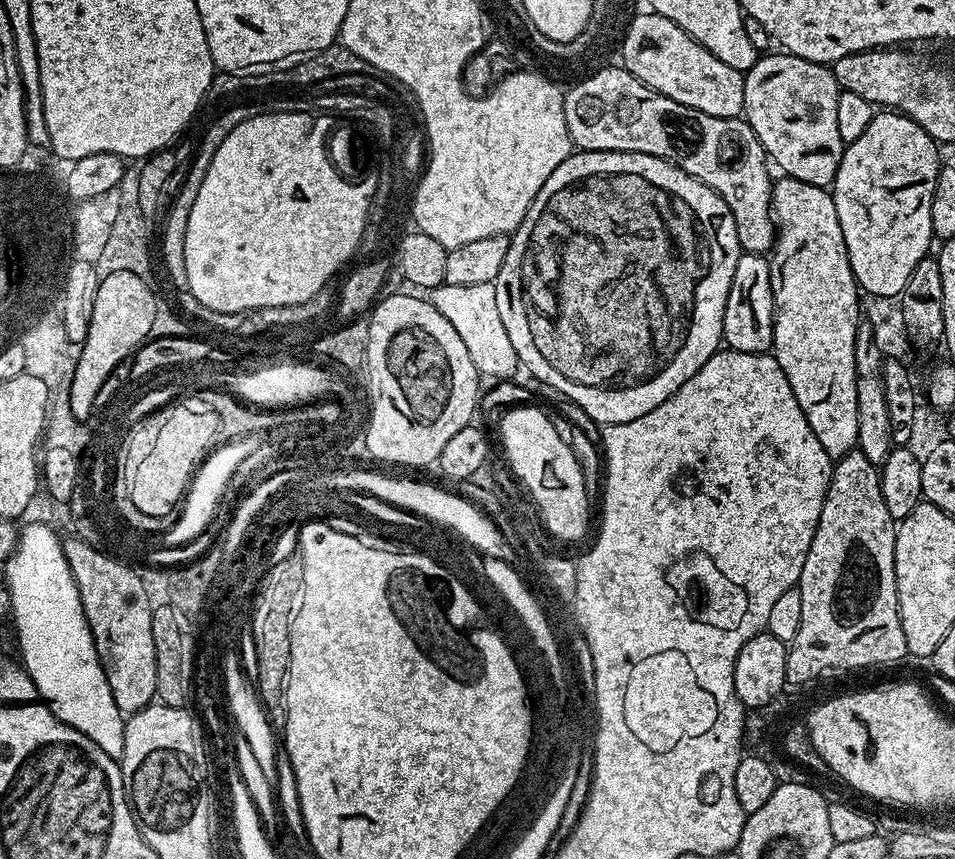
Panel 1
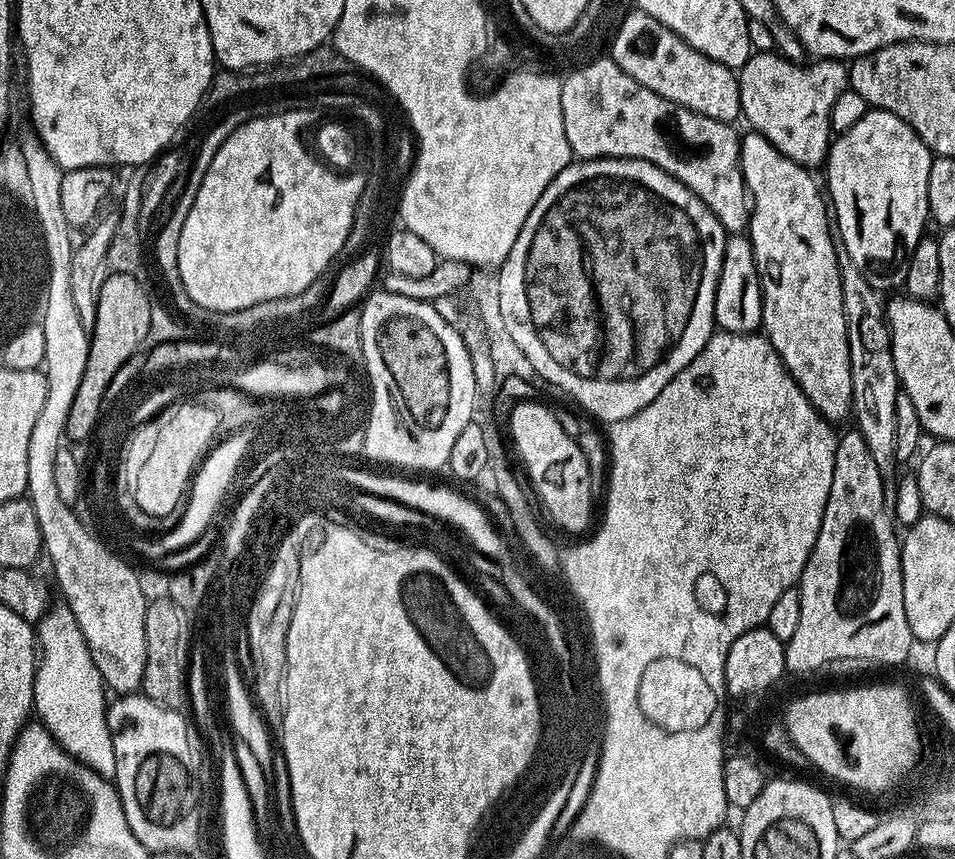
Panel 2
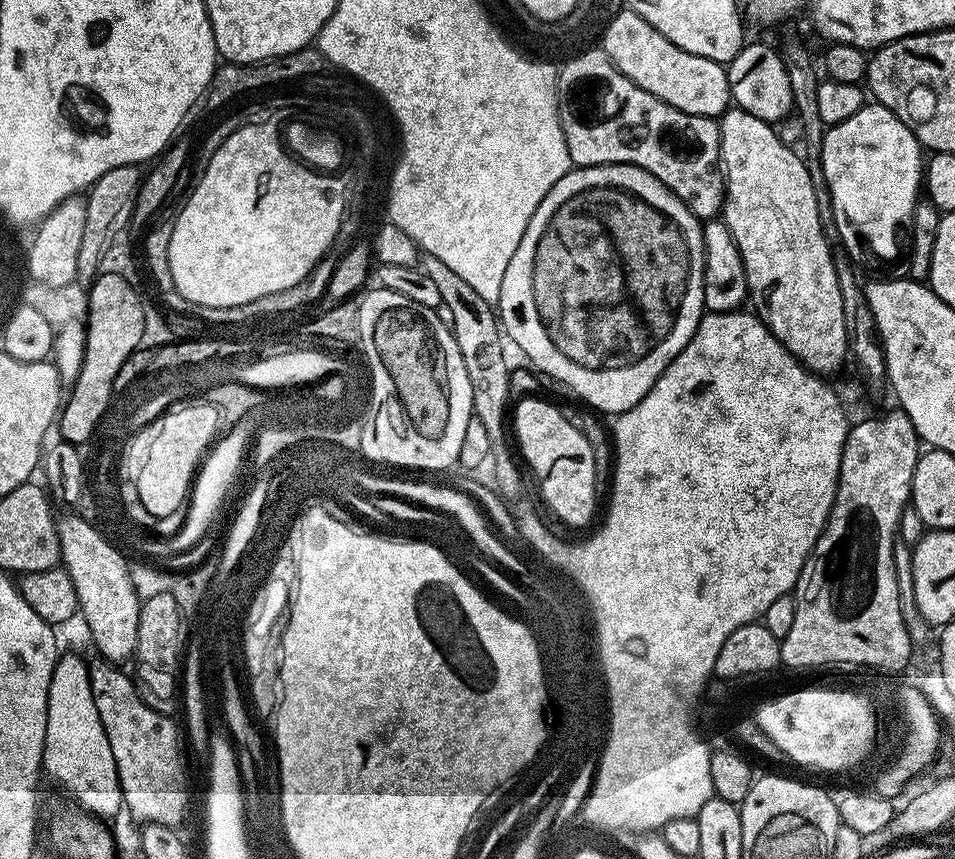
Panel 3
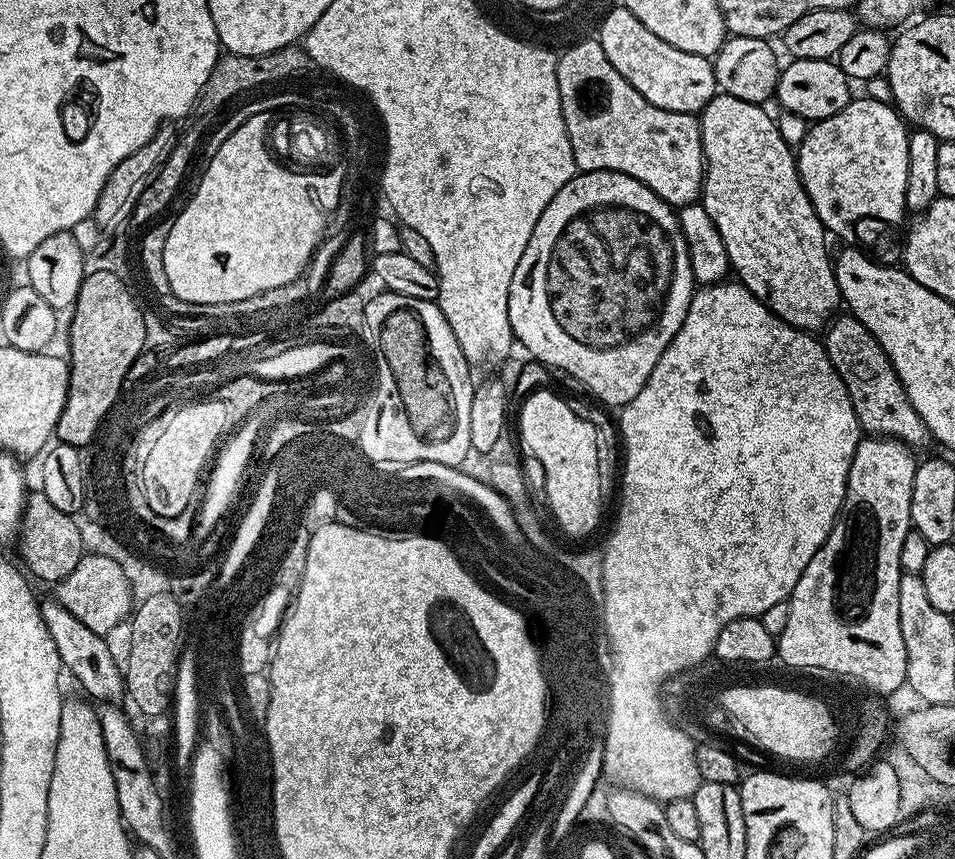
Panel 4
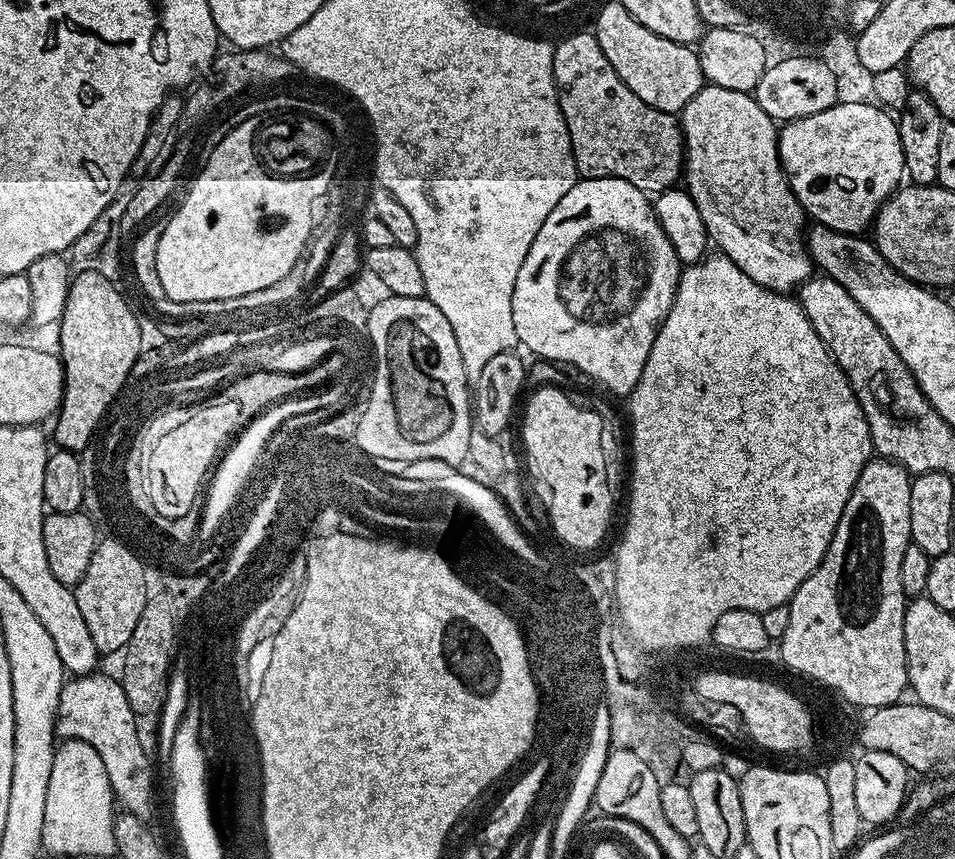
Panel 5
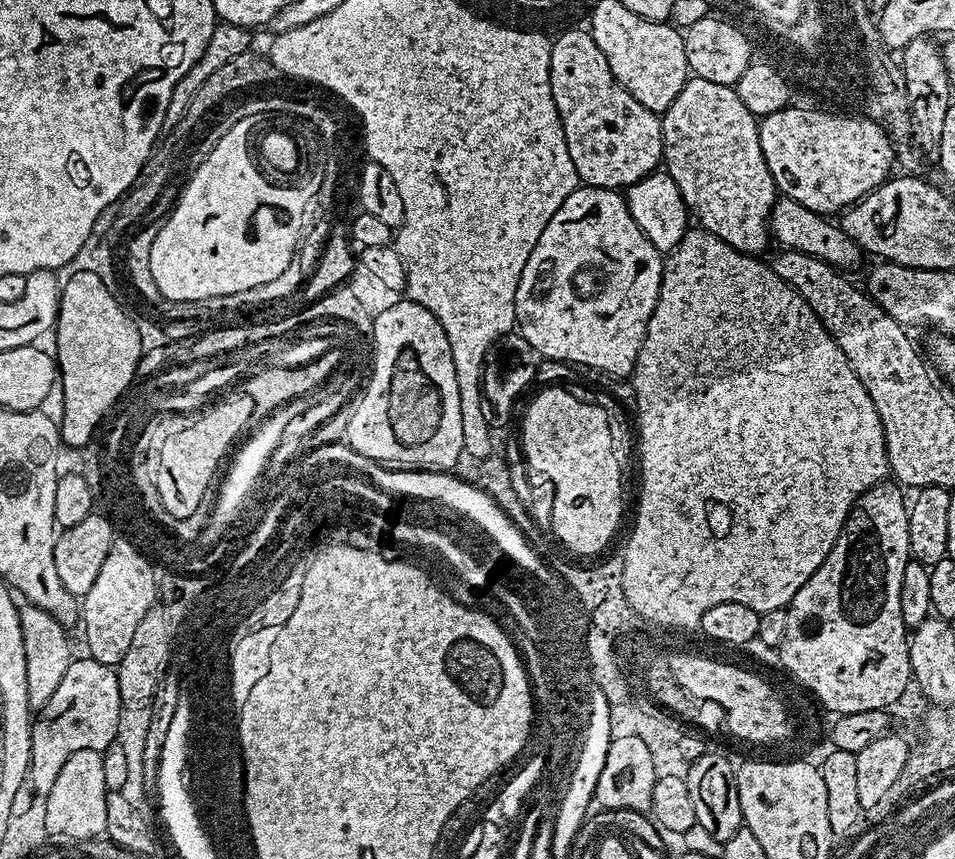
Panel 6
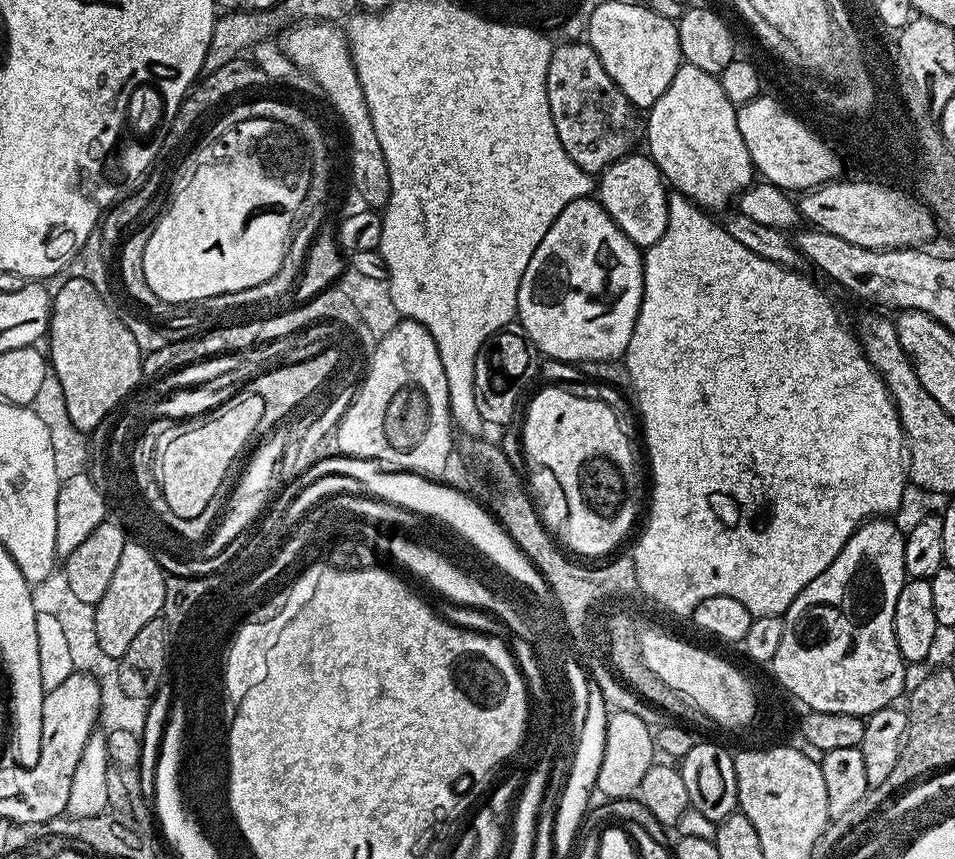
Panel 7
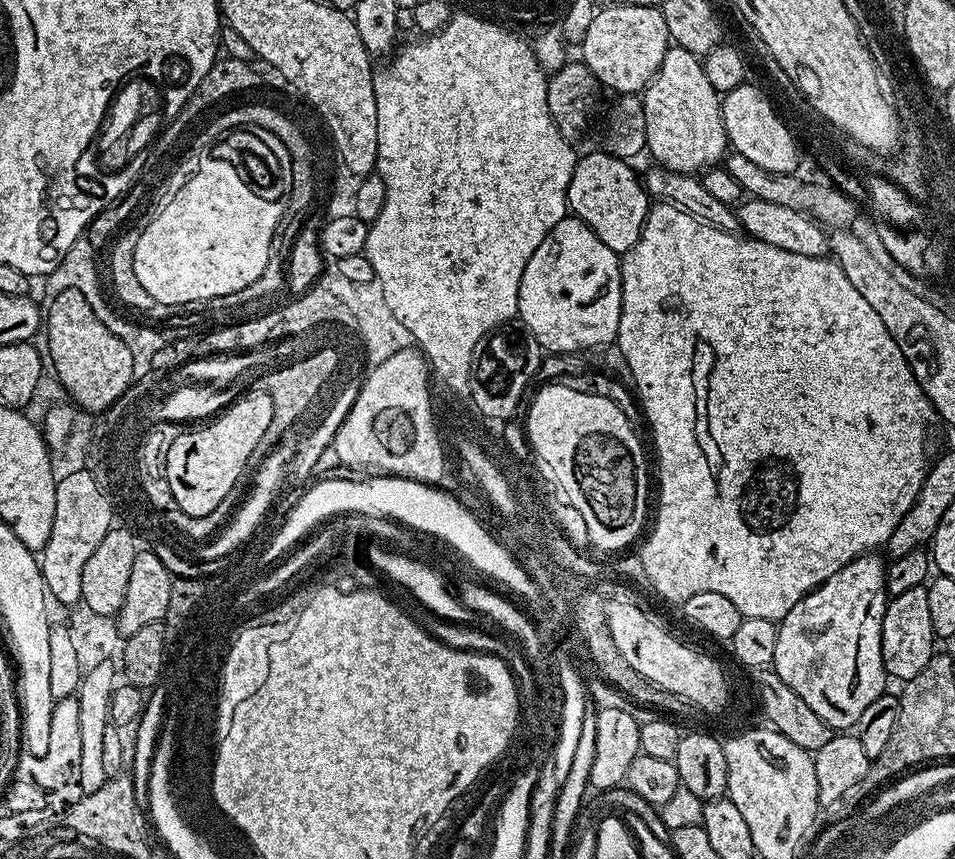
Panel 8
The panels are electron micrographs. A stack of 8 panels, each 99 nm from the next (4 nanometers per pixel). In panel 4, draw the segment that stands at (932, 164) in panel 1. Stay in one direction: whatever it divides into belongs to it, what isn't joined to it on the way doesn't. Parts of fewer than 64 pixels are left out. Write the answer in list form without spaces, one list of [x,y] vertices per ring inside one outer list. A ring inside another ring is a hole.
[[[853,98],[838,114],[817,120],[804,136],[800,148],[795,149],[796,169],[802,186],[823,222],[840,242],[852,242],[855,236],[868,236],[867,247],[876,248],[875,255],[885,264],[895,265],[901,259],[899,247],[892,248],[892,236],[900,232],[900,223],[906,217],[906,166],[908,165],[909,129],[891,103],[880,100]]]

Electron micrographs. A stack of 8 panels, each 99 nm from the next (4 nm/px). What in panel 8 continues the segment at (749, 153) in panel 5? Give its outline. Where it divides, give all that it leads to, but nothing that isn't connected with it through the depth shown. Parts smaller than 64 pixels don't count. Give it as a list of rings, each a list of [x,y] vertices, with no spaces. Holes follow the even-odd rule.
[[[669,47],[662,66],[642,93],[646,114],[646,149],[657,165],[675,172],[700,174],[725,159],[730,145],[722,122],[721,93],[710,86],[701,57],[685,48]]]

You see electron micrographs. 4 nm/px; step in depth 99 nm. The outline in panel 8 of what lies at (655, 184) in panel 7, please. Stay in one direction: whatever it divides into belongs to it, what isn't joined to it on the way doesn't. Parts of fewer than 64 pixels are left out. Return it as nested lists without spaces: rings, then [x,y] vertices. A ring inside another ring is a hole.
[[[611,151],[588,152],[576,161],[576,169],[568,191],[568,206],[571,215],[585,220],[602,242],[618,254],[630,252],[640,240],[648,217],[650,197],[641,177],[629,161],[613,156]]]

